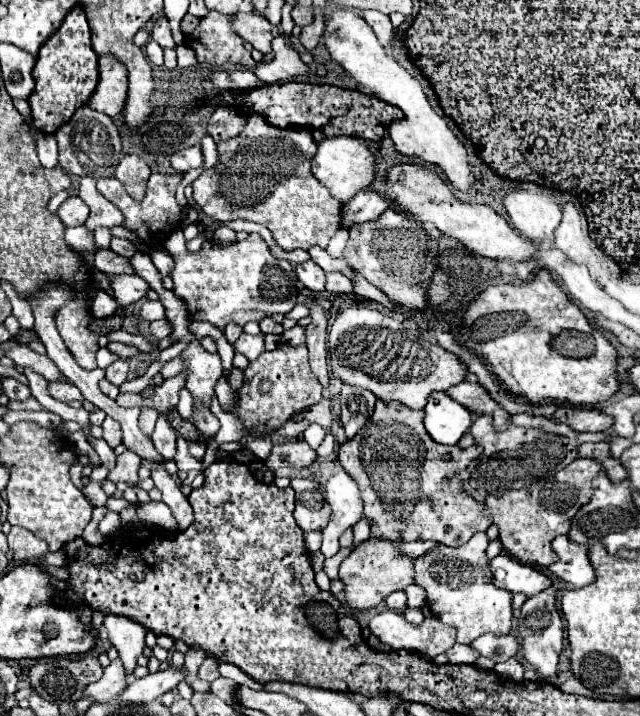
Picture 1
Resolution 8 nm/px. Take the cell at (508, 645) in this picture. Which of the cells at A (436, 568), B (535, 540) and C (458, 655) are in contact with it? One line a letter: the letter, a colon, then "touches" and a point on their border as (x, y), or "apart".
A: touches (489, 633)
B: apart
C: touches (474, 649)

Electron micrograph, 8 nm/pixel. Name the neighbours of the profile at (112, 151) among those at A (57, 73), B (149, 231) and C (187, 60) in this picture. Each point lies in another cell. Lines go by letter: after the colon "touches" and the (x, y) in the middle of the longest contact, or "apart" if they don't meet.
A: touches (71, 116)
B: touches (105, 176)
C: apart

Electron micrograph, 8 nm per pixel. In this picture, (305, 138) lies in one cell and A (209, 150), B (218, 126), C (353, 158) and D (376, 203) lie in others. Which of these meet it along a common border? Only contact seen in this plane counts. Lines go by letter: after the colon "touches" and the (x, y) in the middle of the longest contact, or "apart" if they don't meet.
A: touches (217, 157)
B: touches (236, 135)
C: touches (319, 181)
D: touches (340, 214)

